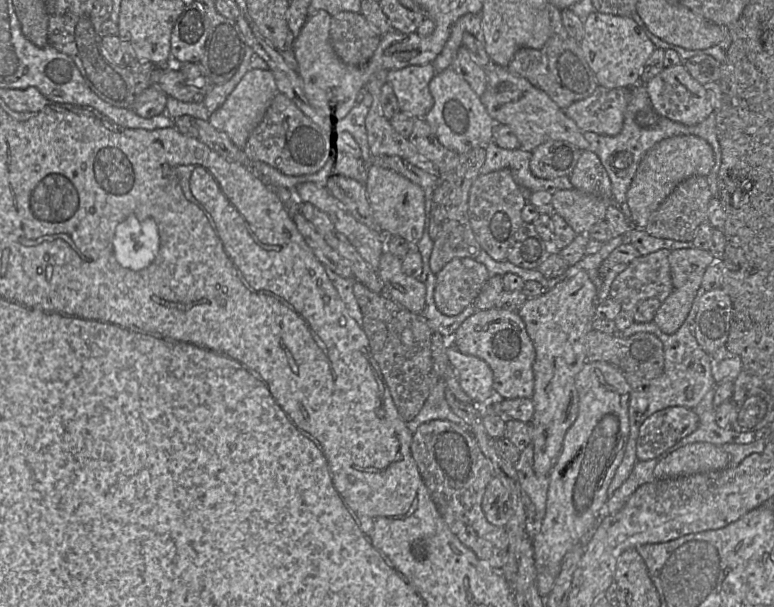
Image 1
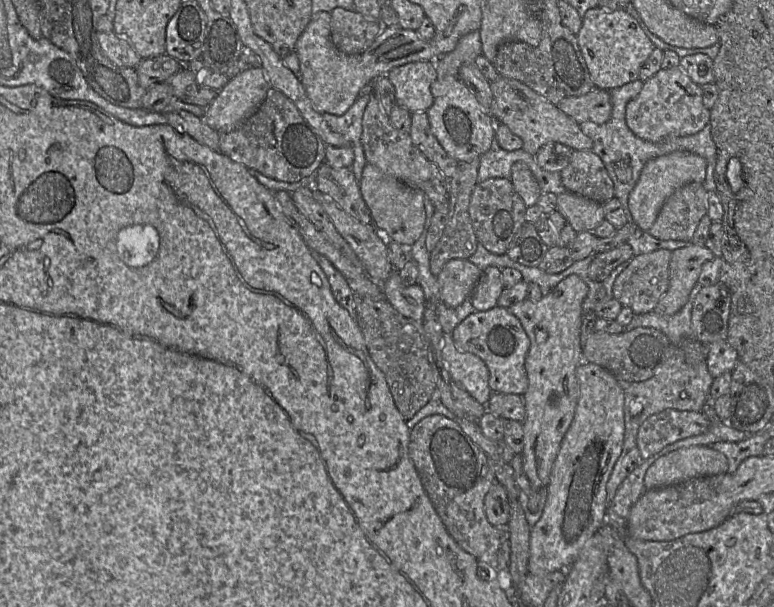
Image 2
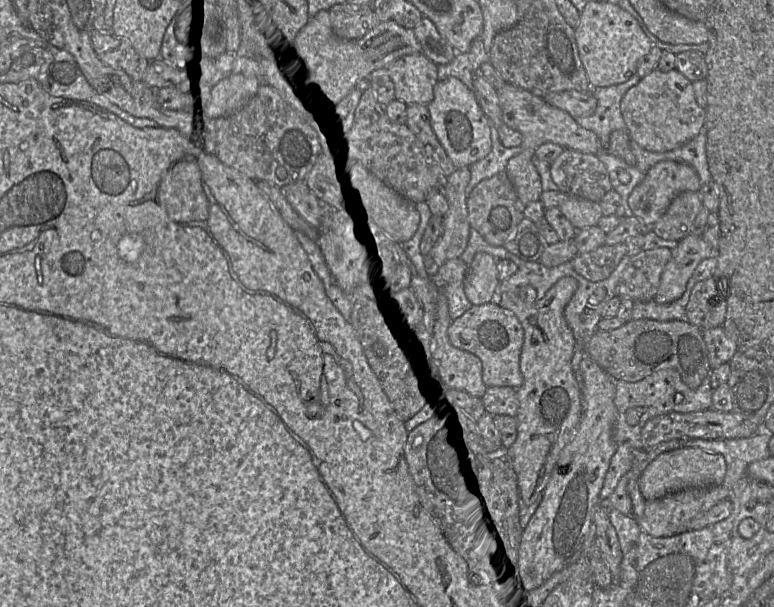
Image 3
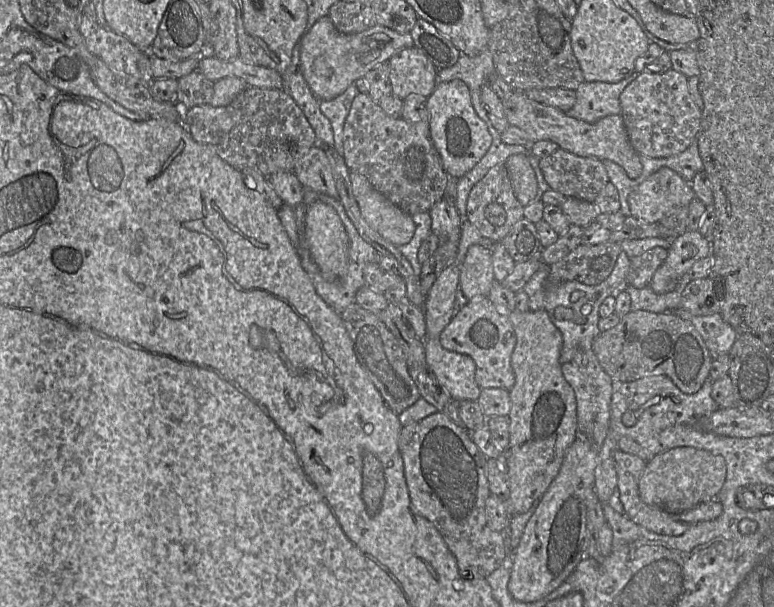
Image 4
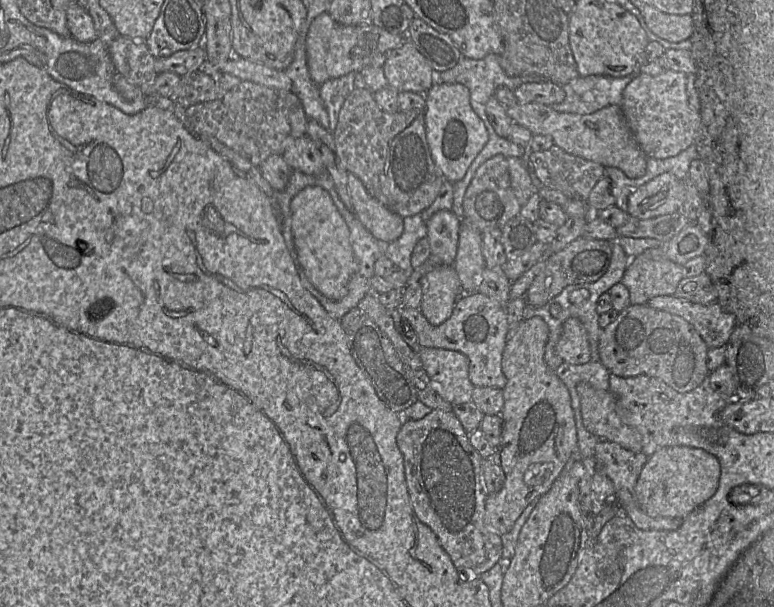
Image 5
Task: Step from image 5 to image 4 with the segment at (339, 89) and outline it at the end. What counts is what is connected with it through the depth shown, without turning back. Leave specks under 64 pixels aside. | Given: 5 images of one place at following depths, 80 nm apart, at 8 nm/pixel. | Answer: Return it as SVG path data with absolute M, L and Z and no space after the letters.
M355 83L332 100L322 100L320 109L330 120L334 134L334 148L339 155L343 154L343 127L350 111L353 99L360 93Z

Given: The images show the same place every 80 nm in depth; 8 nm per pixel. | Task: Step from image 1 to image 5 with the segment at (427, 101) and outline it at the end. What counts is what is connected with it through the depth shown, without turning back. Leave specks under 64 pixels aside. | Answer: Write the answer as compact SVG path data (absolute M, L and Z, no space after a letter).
M411 40L387 53L384 74L388 84L399 92L425 94L433 86L433 68Z

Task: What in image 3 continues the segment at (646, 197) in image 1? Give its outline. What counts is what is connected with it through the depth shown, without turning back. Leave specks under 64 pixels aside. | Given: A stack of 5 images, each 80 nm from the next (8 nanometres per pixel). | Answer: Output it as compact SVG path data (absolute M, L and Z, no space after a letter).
M662 161L652 166L645 178L633 189L628 198L629 208L636 218L652 227L668 209L672 200L682 192L698 192L701 187L696 170L689 164Z

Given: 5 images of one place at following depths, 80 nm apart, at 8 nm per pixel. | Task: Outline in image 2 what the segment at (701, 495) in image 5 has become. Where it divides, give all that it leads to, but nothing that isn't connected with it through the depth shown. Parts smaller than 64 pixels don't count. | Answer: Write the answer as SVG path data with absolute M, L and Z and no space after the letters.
M691 446L659 457L646 471L644 485L650 490L727 470L728 459L722 452L709 446Z

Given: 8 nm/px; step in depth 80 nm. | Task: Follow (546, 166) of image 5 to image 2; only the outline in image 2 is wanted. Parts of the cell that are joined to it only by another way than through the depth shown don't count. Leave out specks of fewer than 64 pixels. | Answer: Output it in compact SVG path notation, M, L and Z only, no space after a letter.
M574 150L568 165L559 174L570 193L601 204L614 197L613 182L604 163L592 150Z

